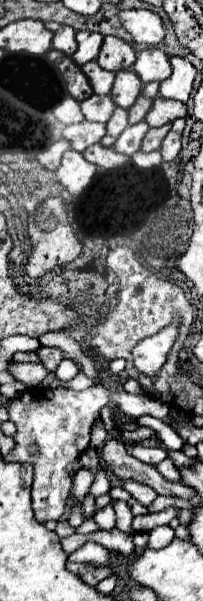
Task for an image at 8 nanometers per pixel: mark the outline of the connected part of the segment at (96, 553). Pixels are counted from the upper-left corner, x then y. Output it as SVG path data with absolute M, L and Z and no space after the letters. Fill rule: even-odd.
M88 541L80 549L68 556L72 563L86 563L86 565L98 565L98 567L110 567L110 551L102 545L96 545L94 541Z

